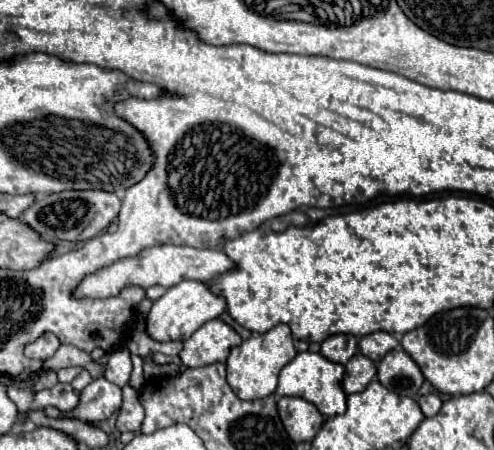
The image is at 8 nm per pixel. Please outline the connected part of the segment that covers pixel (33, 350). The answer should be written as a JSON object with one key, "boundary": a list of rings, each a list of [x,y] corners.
{"boundary":[[[46,333],[46,335],[42,335],[40,339],[36,339],[34,343],[26,345],[24,355],[26,355],[26,357],[30,357],[30,359],[46,361],[46,359],[50,359],[50,357],[56,353],[56,349],[58,349],[58,347],[60,347],[60,341],[56,339],[56,335]]]}

